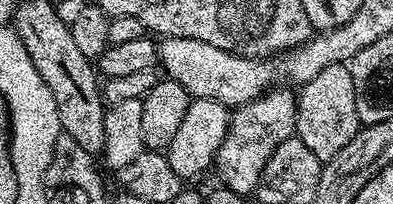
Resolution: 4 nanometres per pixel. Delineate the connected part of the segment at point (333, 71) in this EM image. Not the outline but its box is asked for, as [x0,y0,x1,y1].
[296,63,358,160]

